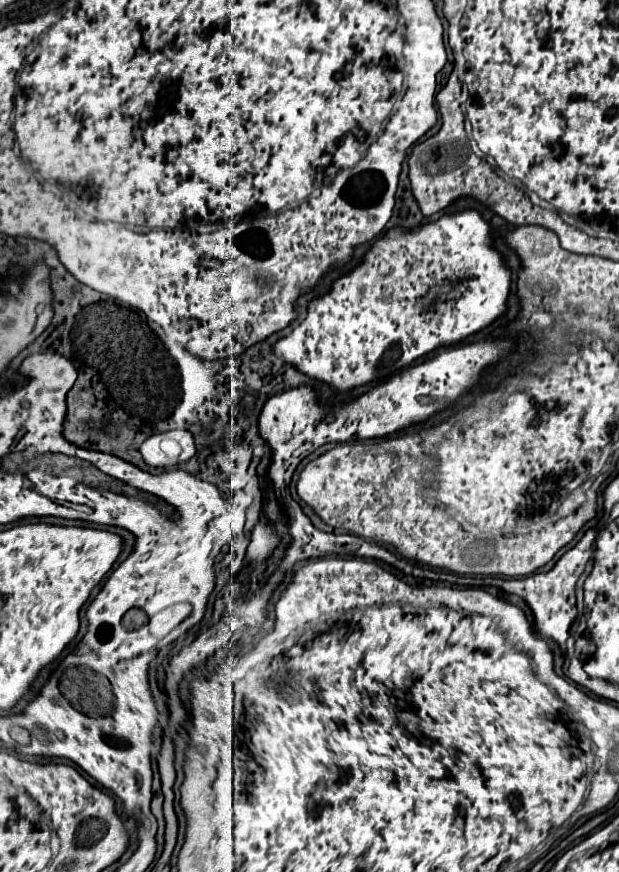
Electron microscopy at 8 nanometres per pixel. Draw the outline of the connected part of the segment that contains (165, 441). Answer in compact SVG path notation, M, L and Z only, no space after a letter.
M171 429L151 435L139 451L151 467L173 467L195 455L195 439L187 429Z

